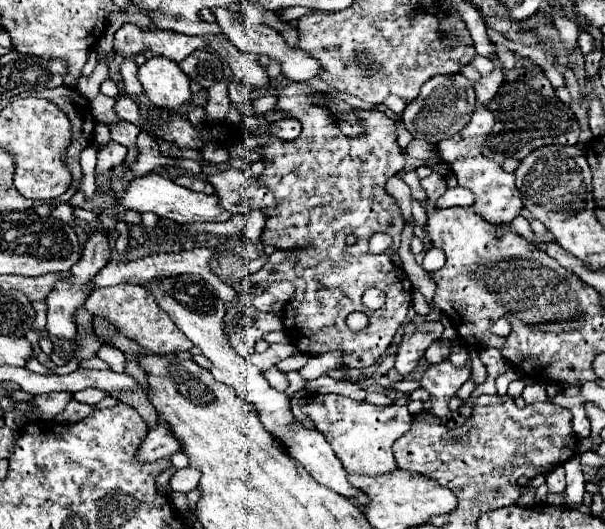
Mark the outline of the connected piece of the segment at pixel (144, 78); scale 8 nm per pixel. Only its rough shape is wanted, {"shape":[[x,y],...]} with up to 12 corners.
{"shape":[[166,57],[138,69],[146,97],[160,109],[192,97],[188,75]]}

